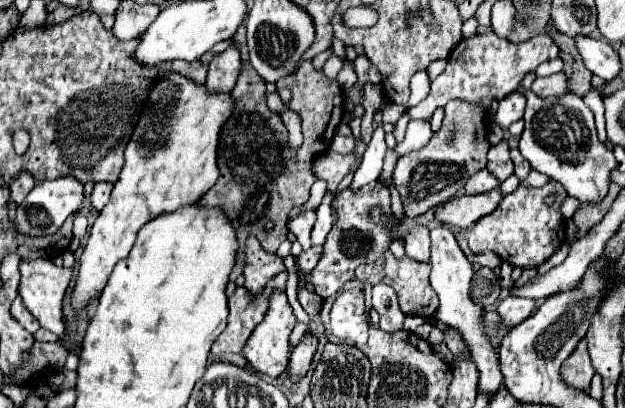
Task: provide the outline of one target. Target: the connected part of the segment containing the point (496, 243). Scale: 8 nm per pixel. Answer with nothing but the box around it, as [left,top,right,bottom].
[469,181,567,267]

